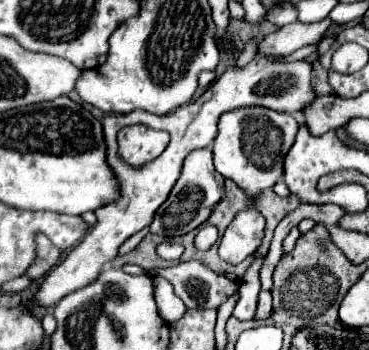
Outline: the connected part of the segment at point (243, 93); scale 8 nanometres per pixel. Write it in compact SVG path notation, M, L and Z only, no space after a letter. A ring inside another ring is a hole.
M258 52L242 68L228 66L226 72L214 84L210 84L208 90L198 100L194 100L186 106L180 106L166 116L152 116L148 112L140 112L140 110L124 114L124 116L118 116L118 114L104 116L102 128L104 128L104 142L106 142L106 160L118 180L120 194L114 202L94 210L96 226L90 228L88 234L84 236L84 240L74 250L70 250L48 272L48 276L42 280L42 284L34 296L32 306L52 308L52 306L56 306L56 302L60 302L70 292L76 292L76 290L88 286L92 280L96 280L96 276L100 274L104 264L110 262L118 254L118 248L126 238L130 238L144 226L150 226L154 212L168 198L174 182L178 180L184 158L192 150L206 148L214 140L216 122L224 112L242 108L242 106L266 106L276 112L292 114L296 120L302 120L304 118L302 112L314 100L316 100L316 92L312 86L312 64L310 62L306 62L306 60L284 62L282 56L264 56ZM130 124L148 124L150 128L166 130L170 134L168 148L156 160L148 162L148 166L144 166L144 168L128 168L128 164L124 164L116 156L118 146L116 146L116 136L112 132L118 132L122 126L130 126Z

